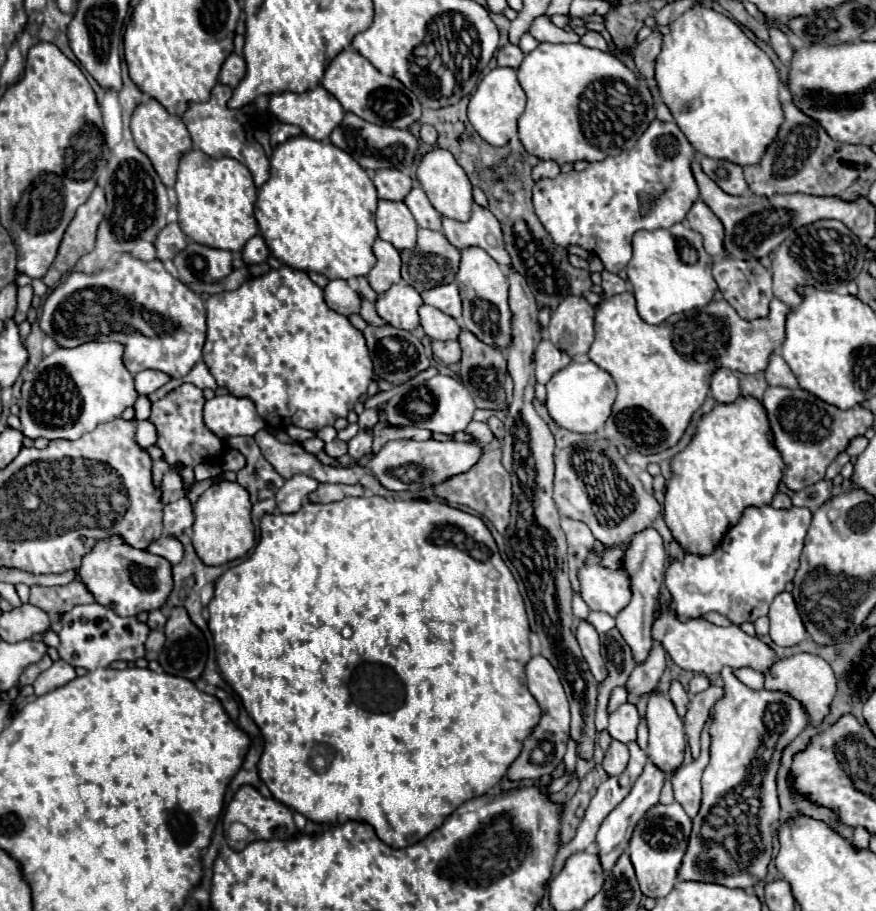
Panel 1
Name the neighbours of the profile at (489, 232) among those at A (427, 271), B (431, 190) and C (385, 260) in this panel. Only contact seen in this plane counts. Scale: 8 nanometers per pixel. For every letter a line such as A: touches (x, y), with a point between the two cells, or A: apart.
A: touches (449, 241)
B: touches (459, 219)
C: apart

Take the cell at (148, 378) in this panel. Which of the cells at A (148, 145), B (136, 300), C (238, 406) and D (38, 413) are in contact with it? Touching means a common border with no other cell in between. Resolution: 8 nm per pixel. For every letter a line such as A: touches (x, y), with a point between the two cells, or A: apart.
A: apart
B: touches (155, 370)
C: apart
D: touches (134, 386)

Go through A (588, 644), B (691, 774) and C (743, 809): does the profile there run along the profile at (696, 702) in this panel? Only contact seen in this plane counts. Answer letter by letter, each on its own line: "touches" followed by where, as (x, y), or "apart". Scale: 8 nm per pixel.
A: apart
B: touches (700, 743)
C: touches (715, 702)

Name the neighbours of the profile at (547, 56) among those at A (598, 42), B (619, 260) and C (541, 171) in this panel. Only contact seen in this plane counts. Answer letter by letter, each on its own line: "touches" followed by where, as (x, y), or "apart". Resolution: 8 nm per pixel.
A: touches (591, 47)
B: touches (627, 149)
C: touches (551, 160)

